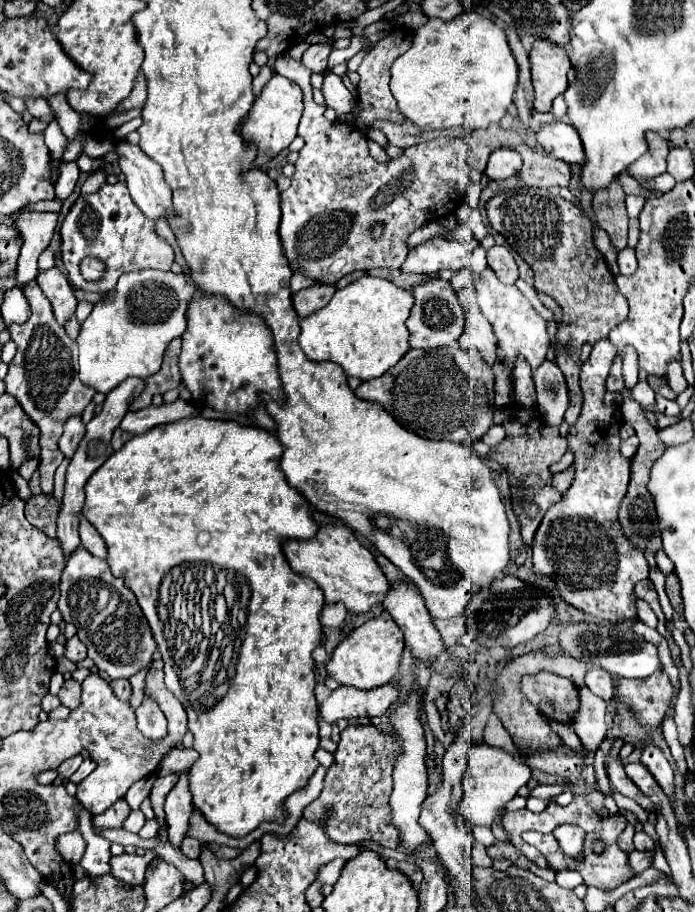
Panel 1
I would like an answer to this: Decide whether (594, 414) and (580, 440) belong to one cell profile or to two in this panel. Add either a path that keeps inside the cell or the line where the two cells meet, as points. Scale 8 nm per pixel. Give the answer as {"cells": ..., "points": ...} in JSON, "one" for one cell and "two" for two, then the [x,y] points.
{"cells":"one","points":[[582,425]]}

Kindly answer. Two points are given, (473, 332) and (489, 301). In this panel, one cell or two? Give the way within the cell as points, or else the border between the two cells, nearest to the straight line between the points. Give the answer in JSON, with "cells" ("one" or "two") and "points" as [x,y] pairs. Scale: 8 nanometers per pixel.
{"cells":"two","points":[[473,284],[476,288],[478,305],[481,312],[492,324],[493,332],[497,339],[497,361],[495,367]]}

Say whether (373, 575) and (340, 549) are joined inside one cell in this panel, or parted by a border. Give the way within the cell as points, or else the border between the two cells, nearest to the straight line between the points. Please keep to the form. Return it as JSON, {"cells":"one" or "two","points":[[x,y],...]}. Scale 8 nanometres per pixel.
{"cells":"one","points":[[354,567]]}

